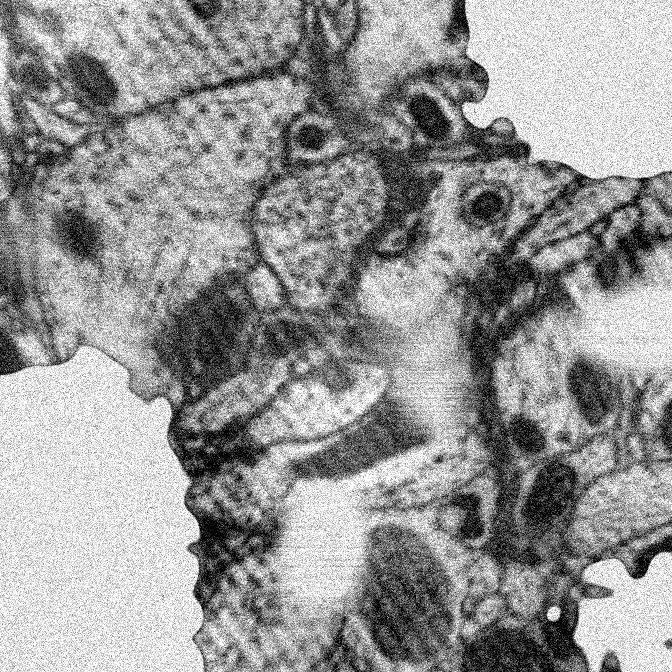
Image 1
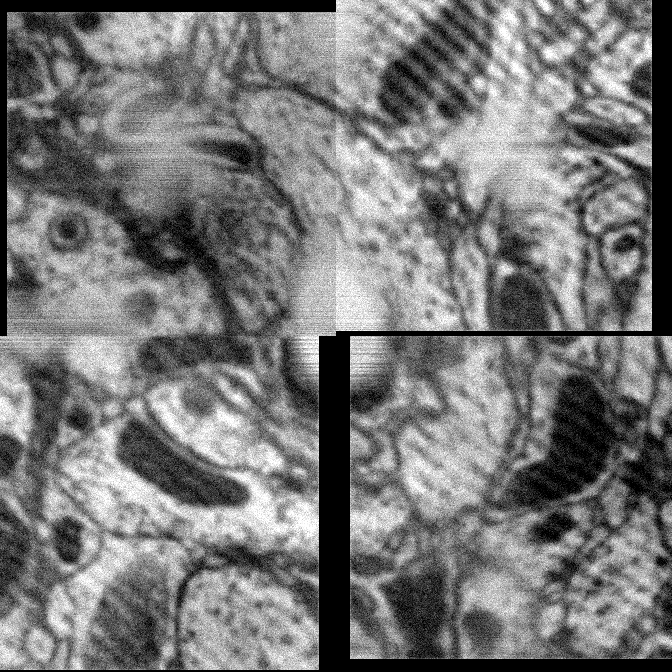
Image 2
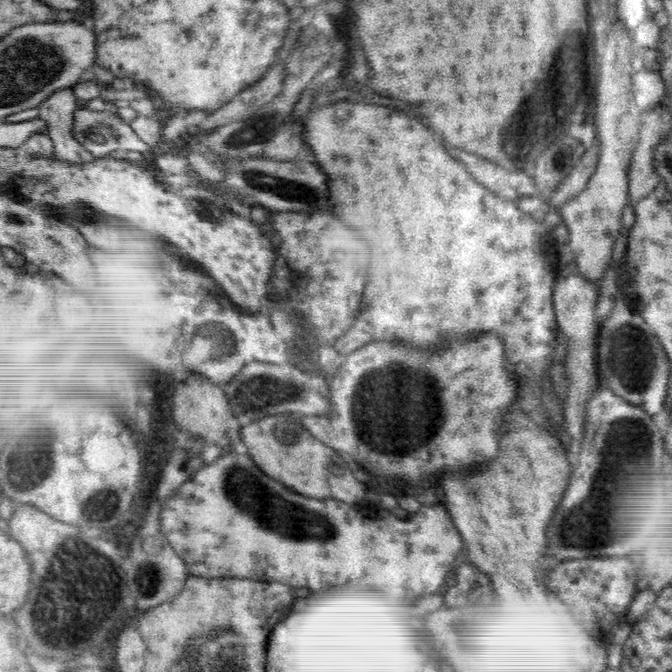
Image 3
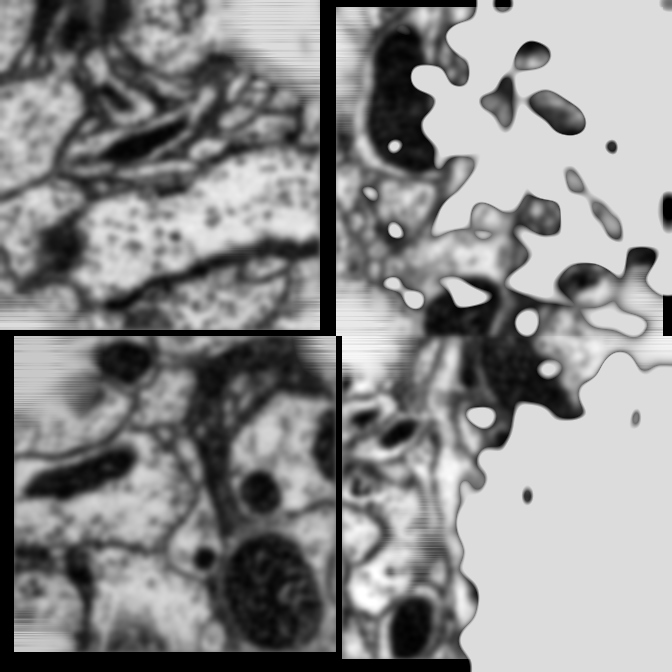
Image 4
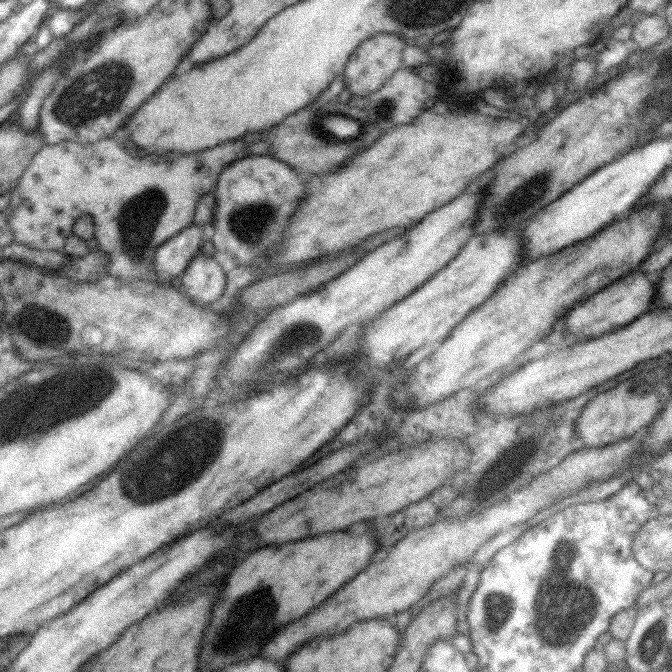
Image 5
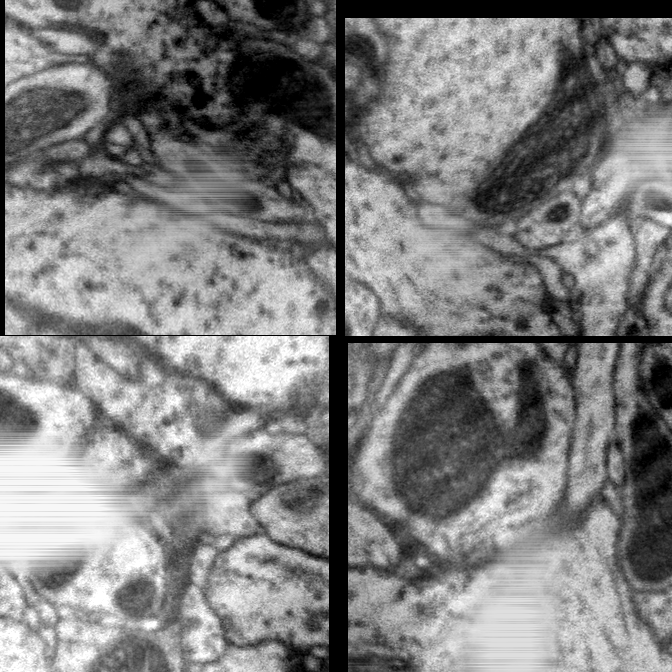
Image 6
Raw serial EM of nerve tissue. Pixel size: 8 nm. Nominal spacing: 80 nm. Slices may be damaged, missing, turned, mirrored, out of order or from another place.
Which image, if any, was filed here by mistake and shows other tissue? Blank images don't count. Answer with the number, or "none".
5

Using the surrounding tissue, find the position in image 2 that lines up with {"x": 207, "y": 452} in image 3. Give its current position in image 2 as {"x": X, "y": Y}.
{"x": 107, "y": 413}

